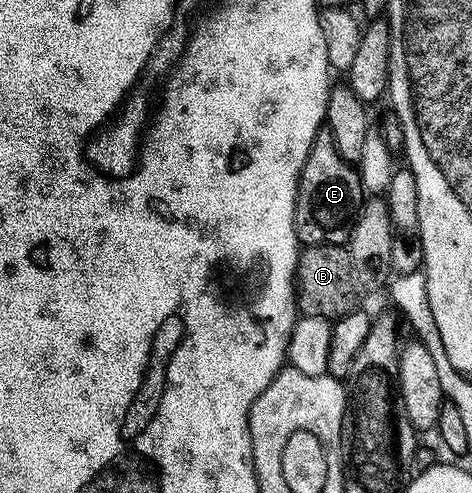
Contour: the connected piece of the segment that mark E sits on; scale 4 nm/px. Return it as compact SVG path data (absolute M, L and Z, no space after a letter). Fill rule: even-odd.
M321 127L314 135L306 163L300 172L300 182L296 185L296 210L292 227L301 246L343 246L365 200L366 189L361 185L359 172L336 150L332 132Z

